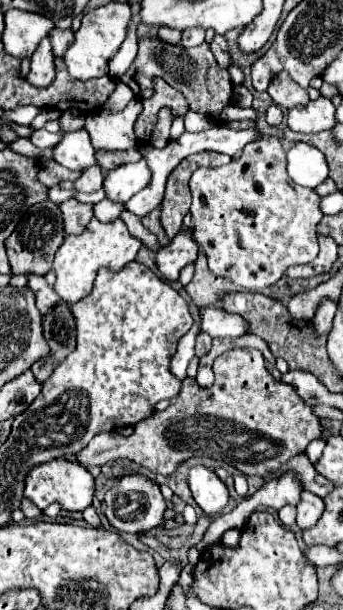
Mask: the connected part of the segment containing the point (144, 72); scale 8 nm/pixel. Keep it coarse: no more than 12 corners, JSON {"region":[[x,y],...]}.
{"region":[[140,43],[132,69],[152,95],[152,77],[184,93],[192,111],[218,117],[232,79],[208,43],[194,49]]}

